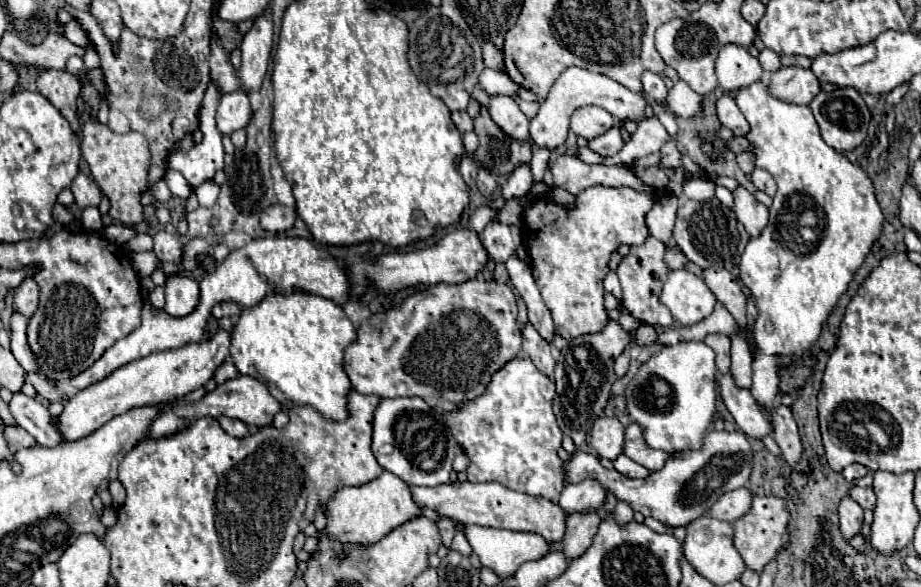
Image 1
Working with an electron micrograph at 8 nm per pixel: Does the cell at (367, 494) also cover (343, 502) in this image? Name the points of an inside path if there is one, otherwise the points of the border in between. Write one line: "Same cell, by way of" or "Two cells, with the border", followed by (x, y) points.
Same cell, by way of (355, 495)

